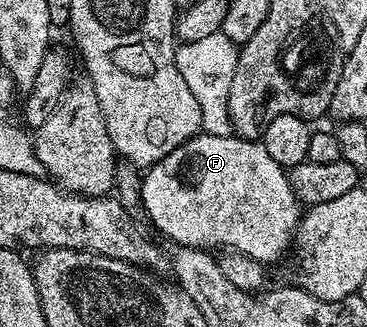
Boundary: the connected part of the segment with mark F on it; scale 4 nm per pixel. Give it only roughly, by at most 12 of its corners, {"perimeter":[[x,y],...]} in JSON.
{"perimeter":[[202,132],[141,178],[175,246],[277,261],[301,203],[262,141]]}

